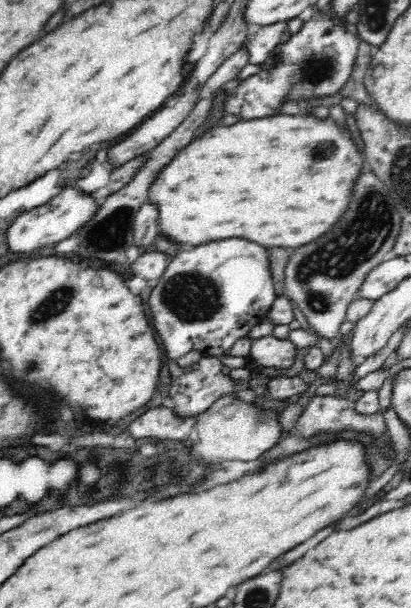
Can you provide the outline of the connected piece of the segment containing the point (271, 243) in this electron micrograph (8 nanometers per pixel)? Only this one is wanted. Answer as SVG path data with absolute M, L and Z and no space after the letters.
M279 114L273 117L263 119L252 119L251 121L238 121L230 127L214 127L202 133L195 133L190 139L188 145L184 145L154 177L152 185L148 187L146 193L146 203L156 205L158 209L158 233L164 235L170 243L176 245L202 245L208 241L218 241L218 239L230 239L230 237L238 237L238 239L248 239L254 241L266 249L270 247L300 247L302 243L308 243L316 237L320 237L325 233L326 229L330 229L338 217L342 215L342 211L346 209L346 203L350 199L350 185L356 177L356 171L360 169L360 155L354 151L354 143L350 140L348 127L338 128L332 119L322 121L309 116L295 116Z

